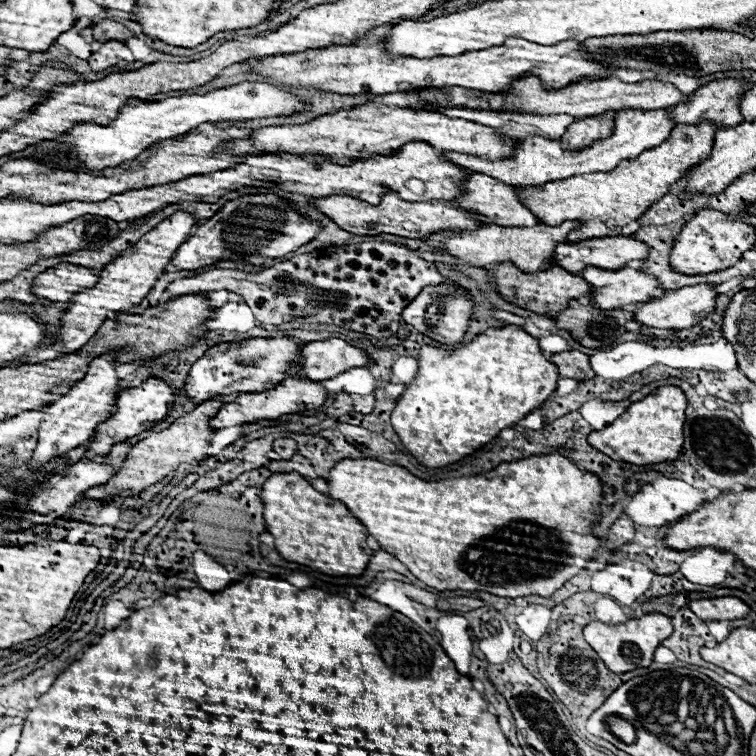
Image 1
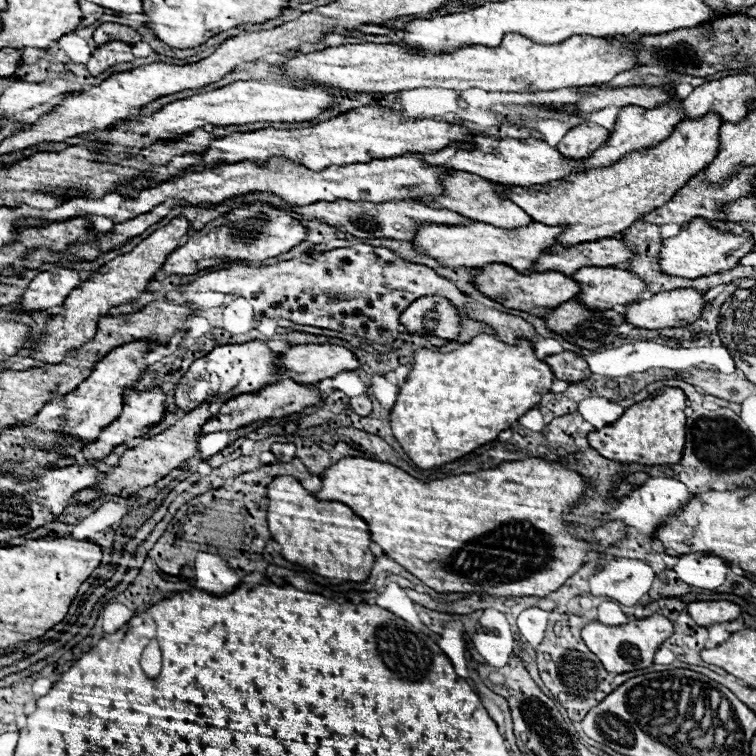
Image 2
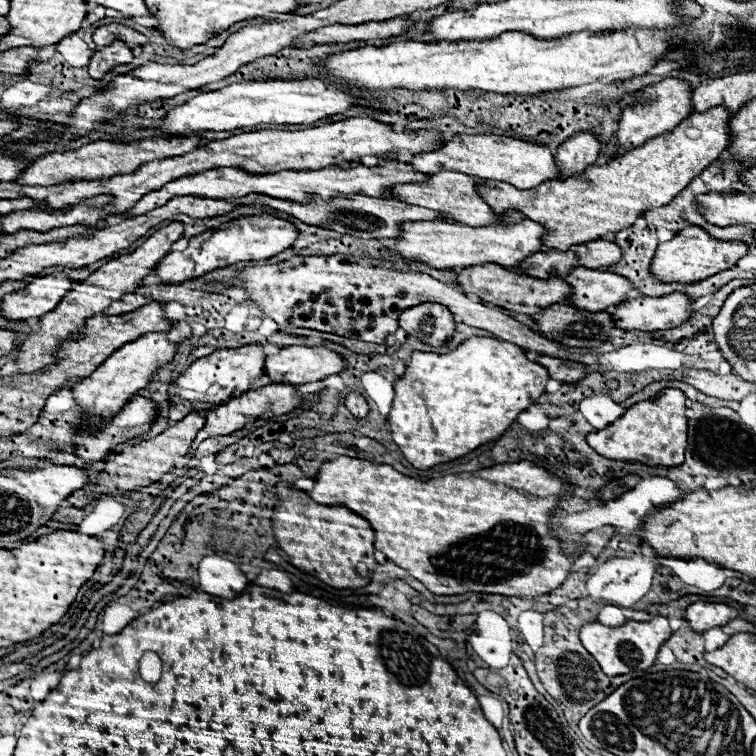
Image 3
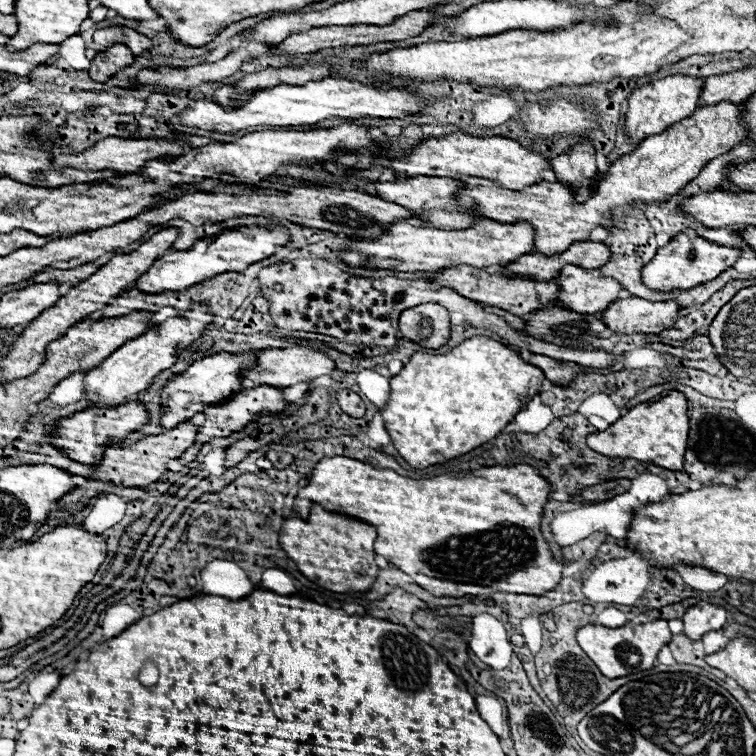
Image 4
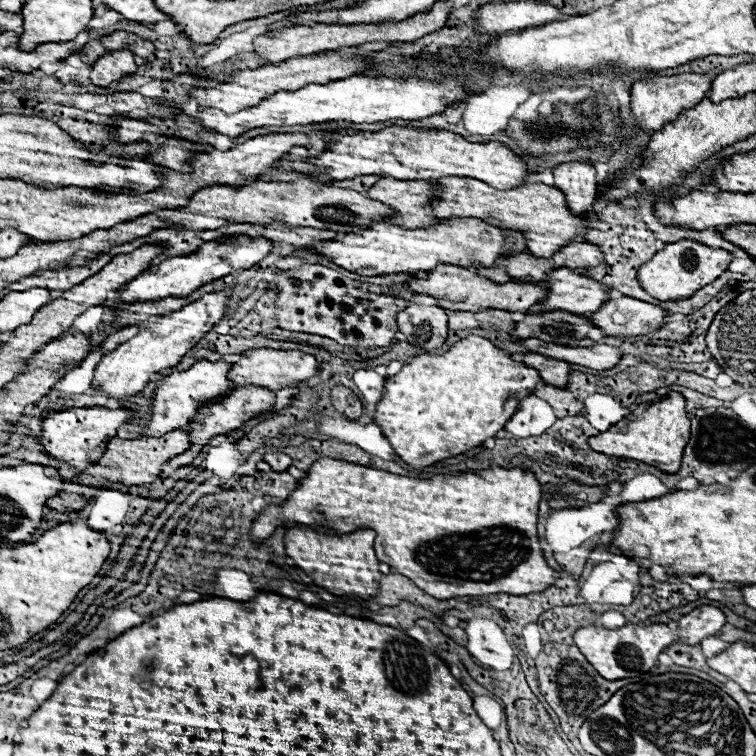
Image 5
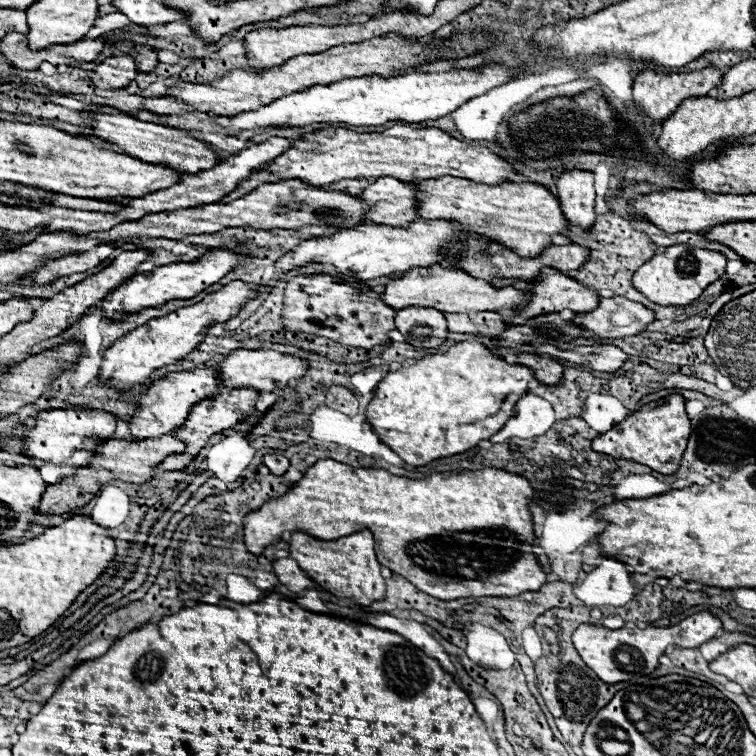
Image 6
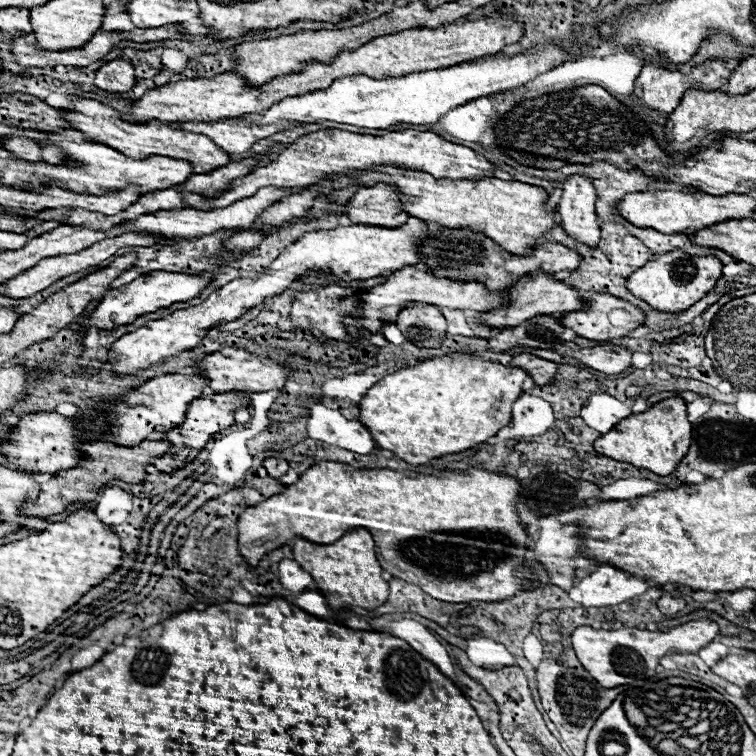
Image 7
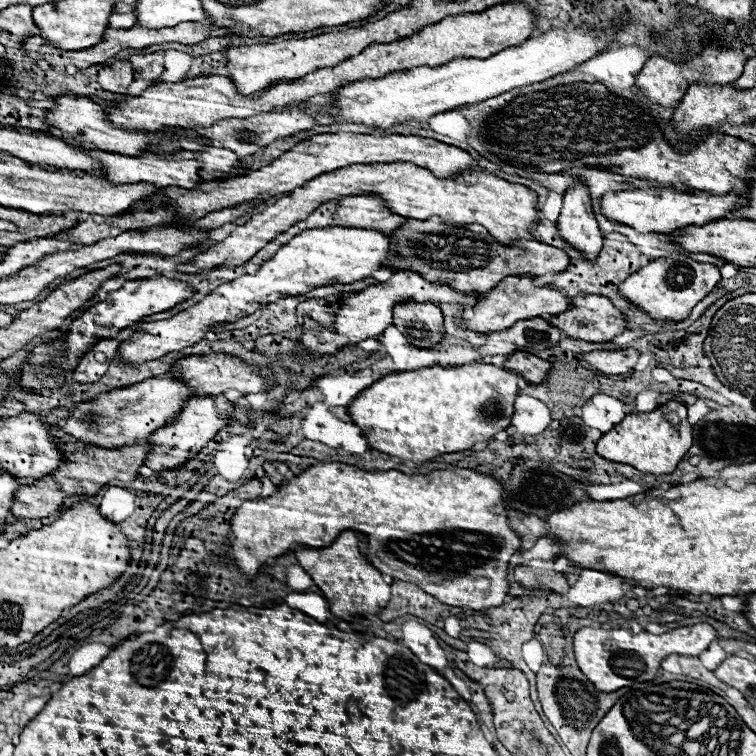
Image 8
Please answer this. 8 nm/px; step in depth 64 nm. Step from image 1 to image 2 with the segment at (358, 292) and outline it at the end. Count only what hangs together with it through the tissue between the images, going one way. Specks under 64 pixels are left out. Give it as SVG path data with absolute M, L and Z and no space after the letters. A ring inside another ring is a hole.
M356 244L352 248L336 248L330 252L320 252L320 254L302 254L298 258L286 260L286 262L278 262L272 266L232 266L230 270L220 270L220 272L210 272L198 280L194 280L192 284L182 288L184 292L222 292L222 294L240 294L244 296L252 308L254 314L262 320L262 318L270 318L276 320L278 326L288 328L292 322L294 324L306 324L306 326L316 326L316 328L328 328L328 330L338 330L344 334L352 334L352 336L360 336L366 338L370 342L378 342L378 344L390 344L398 338L398 318L400 312L404 312L404 308L408 308L408 304L412 304L414 300L422 298L422 296L442 296L446 300L450 300L462 318L470 318L476 322L484 322L486 326L490 326L496 336L500 336L500 340L508 342L508 344L516 344L518 340L528 340L530 344L538 342L538 336L532 328L532 324L528 324L526 320L494 310L494 308L486 308L480 306L476 300L472 300L470 296L462 294L450 280L440 278L434 270L422 266L422 264L412 264L412 262L404 262L402 258L398 258L394 252L386 250L386 248L374 248L368 244Z

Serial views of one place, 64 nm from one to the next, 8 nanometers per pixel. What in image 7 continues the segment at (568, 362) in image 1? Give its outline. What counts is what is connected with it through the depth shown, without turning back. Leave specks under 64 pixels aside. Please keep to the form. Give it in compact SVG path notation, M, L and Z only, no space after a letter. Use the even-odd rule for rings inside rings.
M516 354L510 362L510 366L522 368L536 384L548 384L552 382L554 374L556 374L556 364L542 360L534 354Z

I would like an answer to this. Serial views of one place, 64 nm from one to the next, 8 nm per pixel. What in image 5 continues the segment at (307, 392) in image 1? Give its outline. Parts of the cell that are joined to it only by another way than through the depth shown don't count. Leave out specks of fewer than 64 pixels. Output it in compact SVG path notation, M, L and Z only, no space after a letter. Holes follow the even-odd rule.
M238 386L232 392L228 392L228 396L216 398L216 400L200 406L200 410L190 420L190 426L188 426L188 436L190 436L190 444L192 444L190 450L194 454L198 454L200 448L210 442L210 438L220 436L220 434L228 434L234 428L240 428L250 418L258 416L258 412L270 412L272 406L274 406L274 402L276 402L274 392L270 392L266 388L258 388L258 386L244 386L242 388L242 386Z

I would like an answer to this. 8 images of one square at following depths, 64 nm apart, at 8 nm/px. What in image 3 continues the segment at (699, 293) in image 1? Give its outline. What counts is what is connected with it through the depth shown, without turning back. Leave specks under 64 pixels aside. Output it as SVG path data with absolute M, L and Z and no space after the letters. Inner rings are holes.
M674 292L662 298L624 300L612 306L608 312L616 328L622 328L626 332L630 330L656 332L656 330L670 330L686 322L692 316L690 306L692 302L684 294Z

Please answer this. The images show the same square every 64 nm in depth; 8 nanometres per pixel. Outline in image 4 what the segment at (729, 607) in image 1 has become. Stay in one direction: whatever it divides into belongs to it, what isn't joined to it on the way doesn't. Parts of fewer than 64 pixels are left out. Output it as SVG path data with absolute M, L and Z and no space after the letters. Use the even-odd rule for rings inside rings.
M700 602L684 614L684 634L690 640L700 640L704 634L720 630L728 622L728 612L720 606Z

